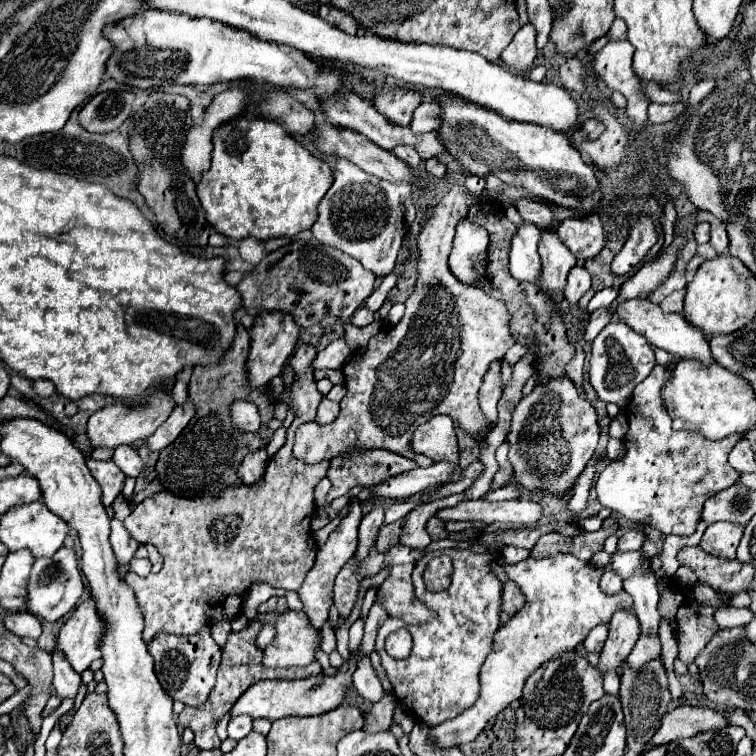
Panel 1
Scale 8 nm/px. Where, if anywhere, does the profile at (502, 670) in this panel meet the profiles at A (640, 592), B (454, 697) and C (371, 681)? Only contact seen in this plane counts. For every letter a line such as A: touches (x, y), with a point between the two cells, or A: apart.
A: touches (631, 597)
B: touches (479, 684)
C: apart

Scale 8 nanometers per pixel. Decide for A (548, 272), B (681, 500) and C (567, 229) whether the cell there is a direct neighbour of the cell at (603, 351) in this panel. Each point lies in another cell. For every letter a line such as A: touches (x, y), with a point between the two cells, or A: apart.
A: apart
B: touches (637, 384)
C: apart

